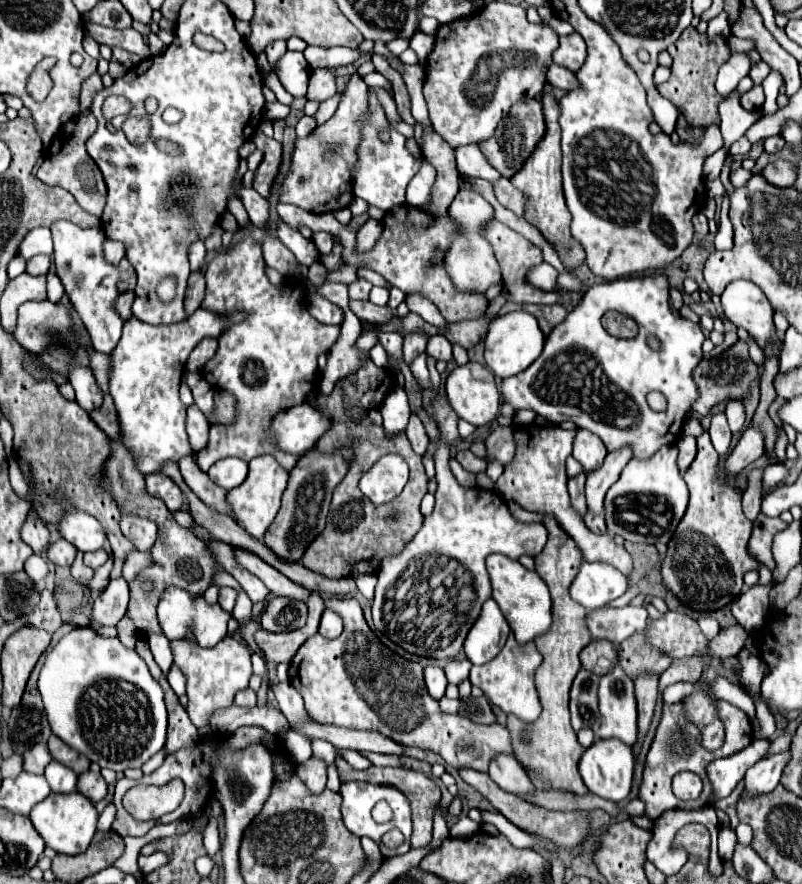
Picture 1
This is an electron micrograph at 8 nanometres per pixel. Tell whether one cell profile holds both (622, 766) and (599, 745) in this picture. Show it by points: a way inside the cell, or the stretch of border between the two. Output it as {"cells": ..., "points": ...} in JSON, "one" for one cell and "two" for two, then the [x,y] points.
{"cells":"one","points":[[606,761]]}

